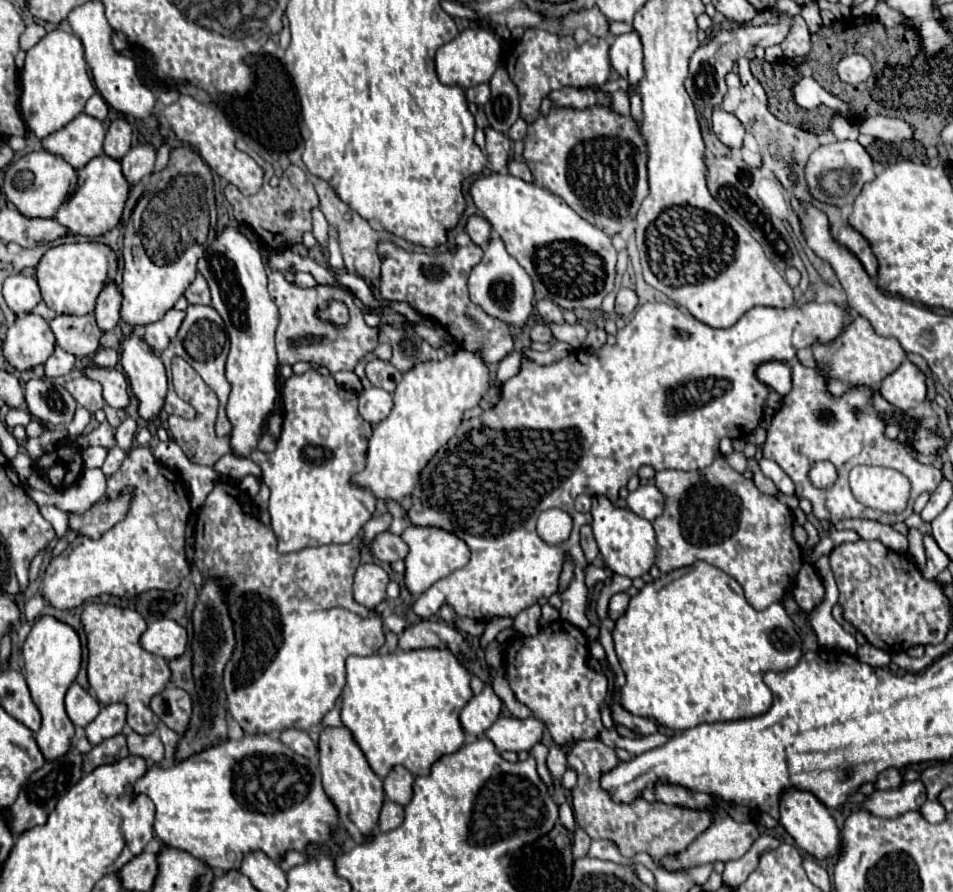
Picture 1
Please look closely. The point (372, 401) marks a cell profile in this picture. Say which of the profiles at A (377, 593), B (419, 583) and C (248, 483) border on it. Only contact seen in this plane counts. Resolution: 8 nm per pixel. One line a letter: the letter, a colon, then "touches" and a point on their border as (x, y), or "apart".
A: apart
B: apart
C: apart

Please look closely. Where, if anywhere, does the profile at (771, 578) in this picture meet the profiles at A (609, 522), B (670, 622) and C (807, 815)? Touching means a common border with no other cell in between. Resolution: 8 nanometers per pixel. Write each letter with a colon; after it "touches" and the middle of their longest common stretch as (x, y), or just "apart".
A: touches (656, 541)
B: touches (728, 575)
C: apart

